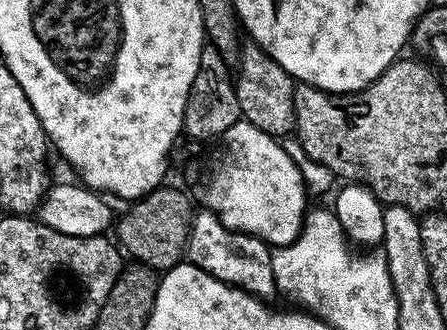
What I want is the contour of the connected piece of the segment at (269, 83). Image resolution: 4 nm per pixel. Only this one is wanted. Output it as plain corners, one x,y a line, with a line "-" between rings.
249,41
242,46
235,64
235,86
244,122
255,125
255,129
263,129
263,133
274,137
288,136
294,130
295,80
258,43

